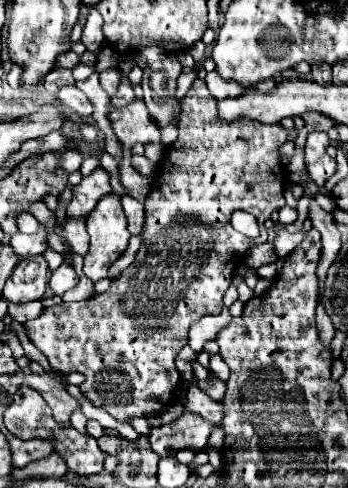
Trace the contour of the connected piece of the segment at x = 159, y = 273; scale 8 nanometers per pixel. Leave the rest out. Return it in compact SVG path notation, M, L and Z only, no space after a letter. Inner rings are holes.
M196 78L182 98L182 114L178 124L178 140L166 148L164 158L158 164L152 196L146 198L146 222L142 230L142 248L136 254L134 264L122 270L104 294L96 294L86 302L62 302L58 306L44 308L34 320L24 322L26 334L32 344L48 358L52 368L68 374L76 372L76 330L80 340L88 344L88 356L84 360L84 382L80 390L96 404L110 412L120 422L128 422L132 416L158 414L170 404L170 394L178 388L180 374L174 366L174 356L188 342L188 326L204 314L220 314L222 296L230 286L234 264L228 264L236 256L242 256L250 244L266 242L264 222L274 210L280 210L286 188L286 168L280 162L278 146L288 140L288 130L282 124L260 124L252 120L238 120L236 124L224 124L216 120L216 100L208 92L204 80ZM234 210L248 210L256 216L260 226L258 238L248 238L230 228L230 214Z

